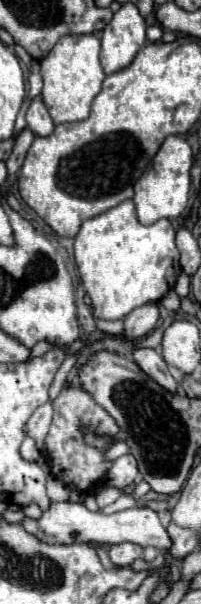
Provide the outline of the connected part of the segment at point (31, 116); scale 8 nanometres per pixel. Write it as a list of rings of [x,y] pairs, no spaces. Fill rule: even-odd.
[[[40,97],[32,99],[32,103],[26,111],[26,123],[28,123],[28,129],[36,137],[48,137],[54,131],[54,123],[52,123],[52,119],[48,115],[48,109],[44,107]]]

